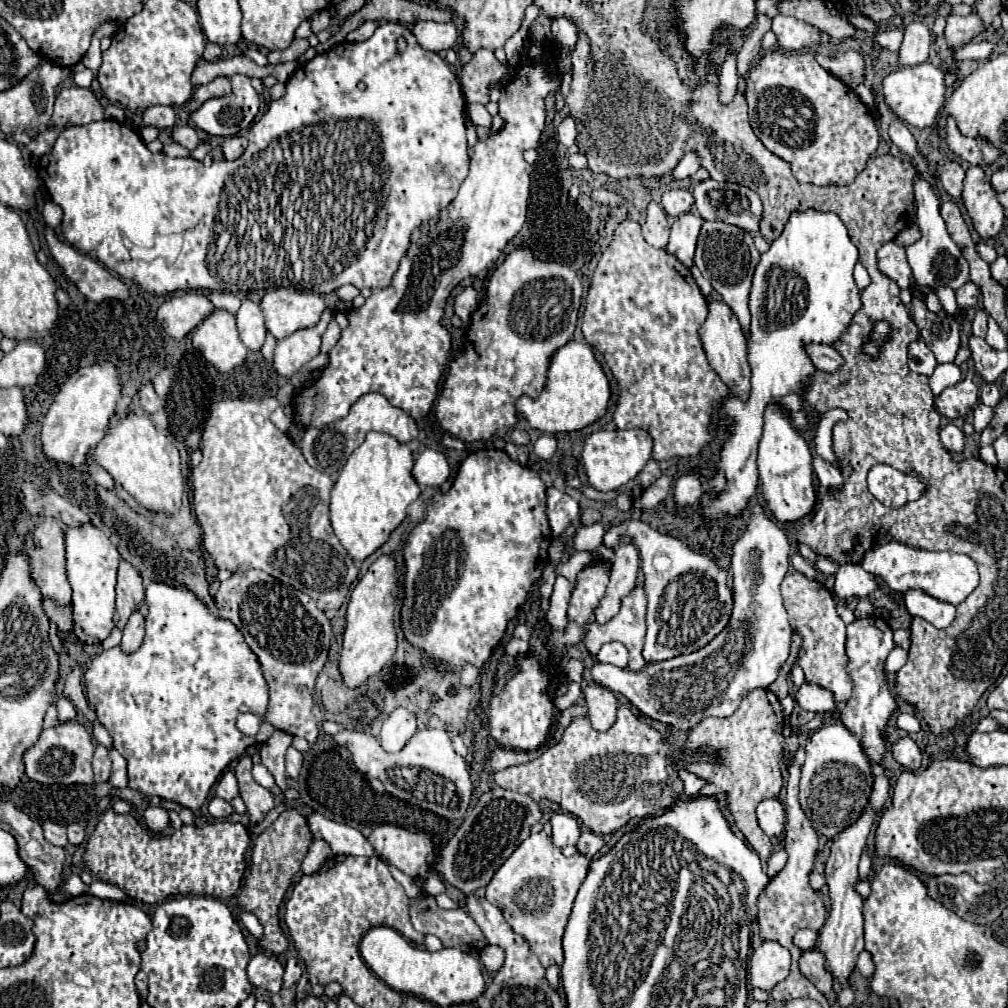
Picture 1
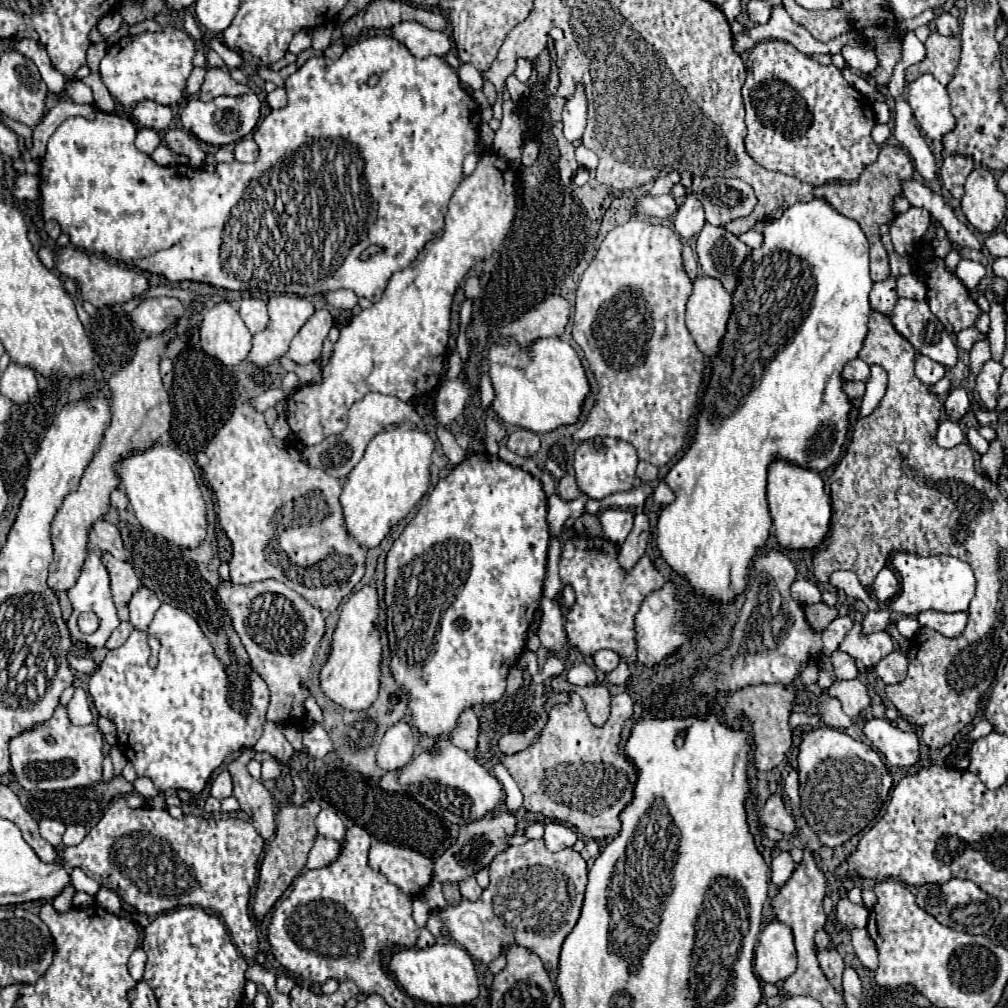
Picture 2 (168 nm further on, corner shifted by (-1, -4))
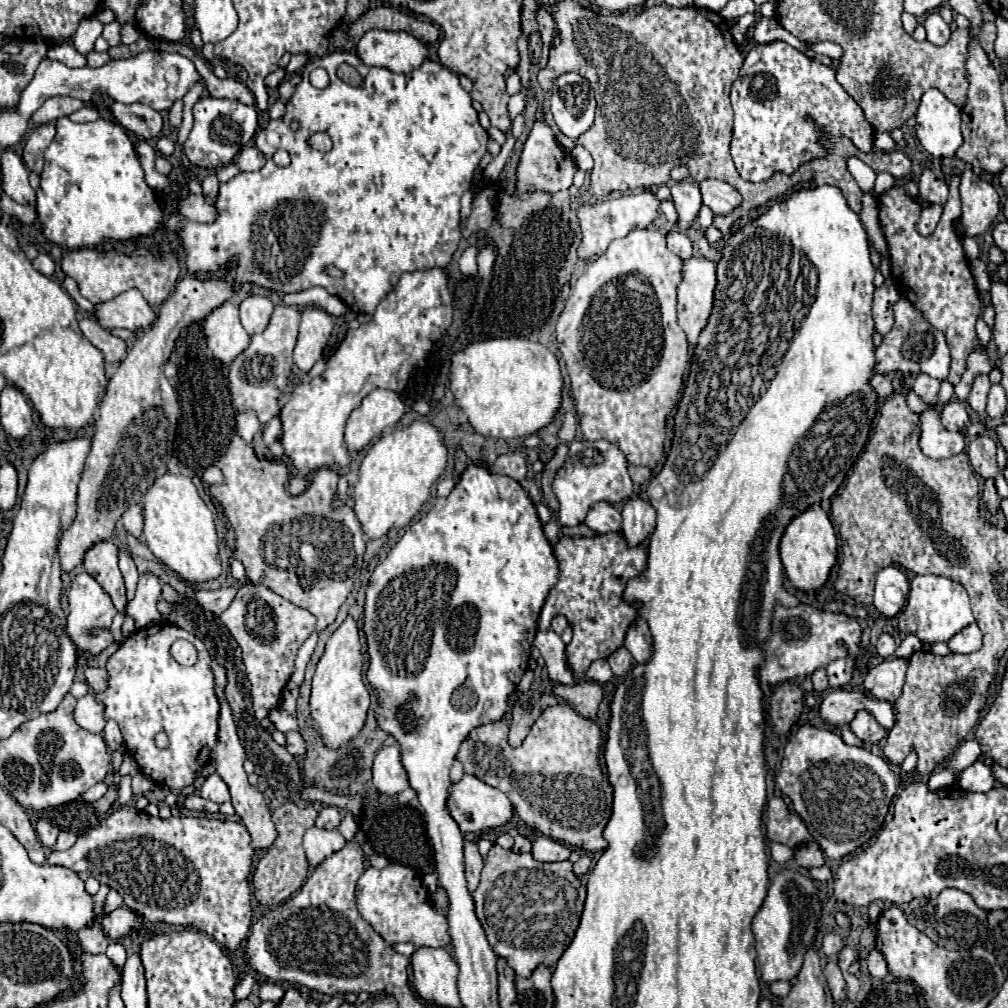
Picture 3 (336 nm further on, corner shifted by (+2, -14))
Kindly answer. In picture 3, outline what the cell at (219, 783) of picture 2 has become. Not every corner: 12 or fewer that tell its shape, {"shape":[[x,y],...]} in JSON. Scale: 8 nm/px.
{"shape":[[218,774],[206,778],[200,796],[218,804],[230,800]]}

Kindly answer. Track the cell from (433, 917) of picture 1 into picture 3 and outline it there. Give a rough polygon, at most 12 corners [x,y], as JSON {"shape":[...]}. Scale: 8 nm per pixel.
{"shape":[[492,846],[472,894],[520,978],[570,946],[572,862]]}

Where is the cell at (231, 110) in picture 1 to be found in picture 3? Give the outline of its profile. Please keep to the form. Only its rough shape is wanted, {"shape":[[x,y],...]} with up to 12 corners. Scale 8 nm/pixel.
{"shape":[[202,96],[184,144],[192,164],[232,162],[258,128],[254,106]]}

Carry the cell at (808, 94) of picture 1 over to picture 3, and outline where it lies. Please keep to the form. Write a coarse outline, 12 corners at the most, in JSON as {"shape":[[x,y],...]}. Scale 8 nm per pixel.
{"shape":[[750,46],[730,154],[764,182],[826,156],[820,128],[872,150],[836,70]]}

